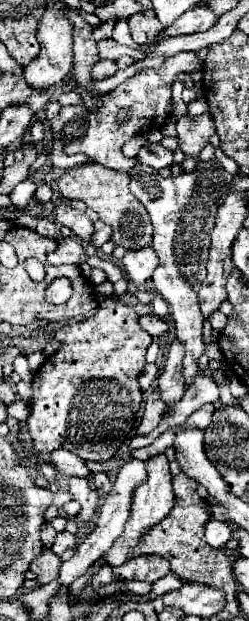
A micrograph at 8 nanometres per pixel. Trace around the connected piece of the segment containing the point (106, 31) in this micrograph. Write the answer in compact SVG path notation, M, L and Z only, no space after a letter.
M106 20L106 22L100 22L93 30L93 37L98 42L104 40L104 38L112 38L114 29L114 20Z

